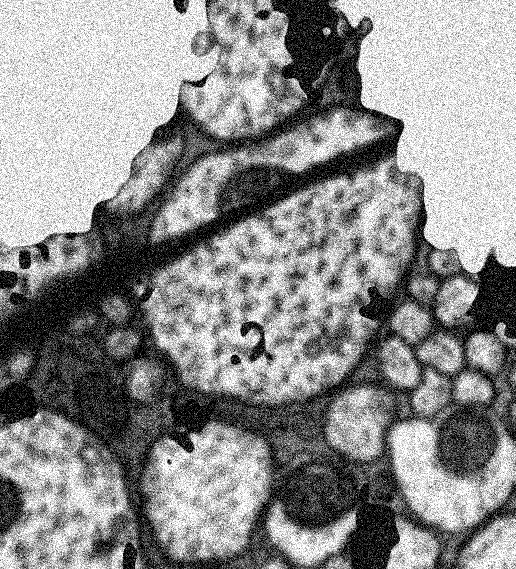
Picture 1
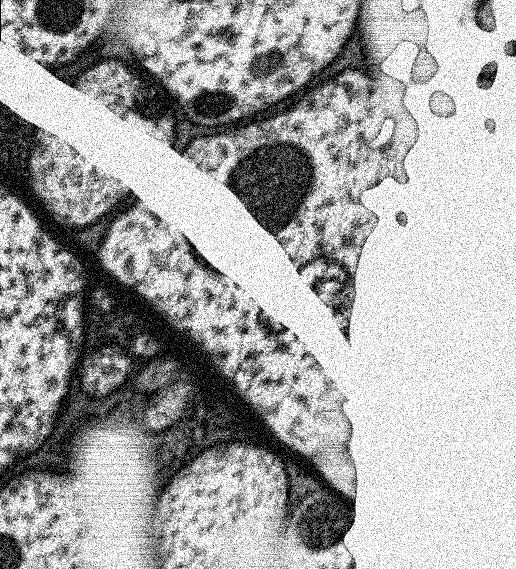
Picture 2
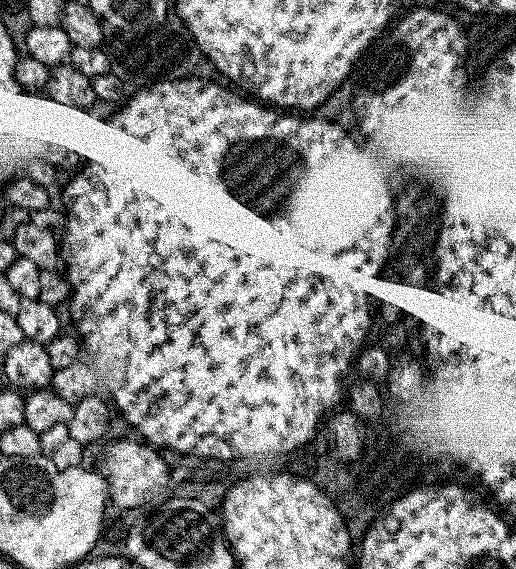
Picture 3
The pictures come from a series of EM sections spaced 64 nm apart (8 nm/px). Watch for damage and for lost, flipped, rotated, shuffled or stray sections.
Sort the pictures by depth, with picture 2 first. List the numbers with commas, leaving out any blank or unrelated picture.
2, 3, 1

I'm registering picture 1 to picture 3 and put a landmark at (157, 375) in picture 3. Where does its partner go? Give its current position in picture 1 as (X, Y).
(330, 315)

